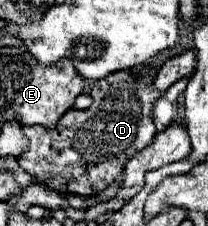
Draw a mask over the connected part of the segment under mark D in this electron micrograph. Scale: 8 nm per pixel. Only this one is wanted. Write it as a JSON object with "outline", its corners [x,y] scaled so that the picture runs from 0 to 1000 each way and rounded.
{"outline":[[[625,310],[548,319],[490,354],[462,354],[433,425],[442,469],[423,487],[327,487],[260,575],[202,558],[125,558],[115,593],[144,646],[96,681],[96,743],[125,752],[163,805],[279,850],[462,867],[529,823],[587,761],[587,726],[731,637],[750,558],[731,531],[731,469],[779,407],[692,372]]]}

